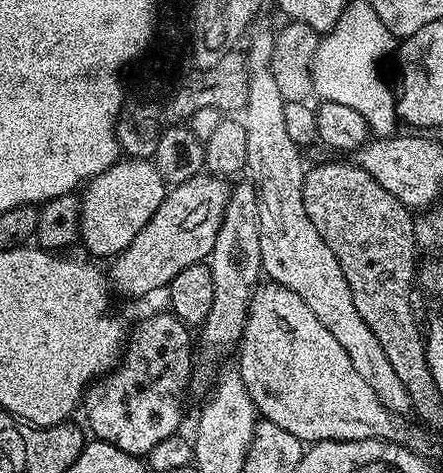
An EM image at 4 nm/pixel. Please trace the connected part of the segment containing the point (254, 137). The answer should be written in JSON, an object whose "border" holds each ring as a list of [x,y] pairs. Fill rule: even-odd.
{"border":[[[266,30],[256,31],[251,36],[250,43],[246,48],[244,47],[247,68],[250,72],[247,102],[244,109],[244,116],[246,116],[246,118],[244,117],[244,125],[248,136],[246,165],[249,173],[254,173],[252,181],[258,187],[260,260],[262,261],[263,275],[273,285],[283,286],[296,292],[296,296],[300,296],[300,300],[304,300],[304,304],[308,304],[308,308],[312,308],[312,312],[316,312],[316,320],[320,320],[320,324],[324,324],[324,328],[328,328],[328,332],[332,332],[332,336],[336,336],[340,348],[344,348],[344,352],[348,352],[348,360],[352,360],[352,368],[356,368],[356,372],[360,372],[360,376],[364,376],[364,380],[368,380],[372,392],[376,392],[376,396],[382,401],[384,408],[390,410],[390,413],[395,416],[409,415],[412,410],[410,397],[404,384],[400,384],[400,376],[396,376],[392,364],[388,364],[388,356],[384,356],[384,348],[380,348],[380,340],[376,340],[372,328],[368,328],[368,324],[364,324],[364,316],[360,316],[360,312],[356,312],[356,304],[352,301],[352,291],[348,289],[348,280],[344,280],[344,272],[340,272],[340,260],[336,260],[336,256],[332,256],[332,248],[328,248],[328,244],[324,244],[324,236],[320,236],[320,232],[316,232],[316,224],[312,224],[312,220],[308,220],[308,212],[304,212],[304,192],[302,189],[307,167],[302,166],[303,151],[289,138],[286,125],[284,125],[284,108],[287,103],[280,96],[280,87],[276,84],[276,76],[272,76],[273,48],[274,34]]]}

